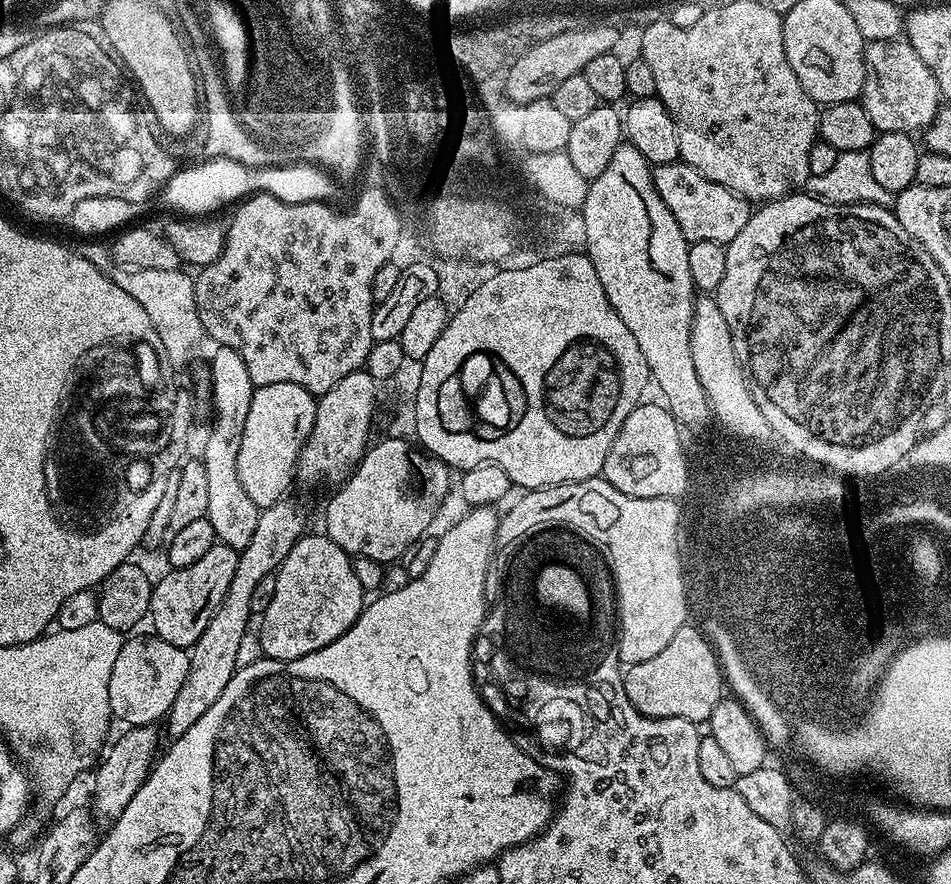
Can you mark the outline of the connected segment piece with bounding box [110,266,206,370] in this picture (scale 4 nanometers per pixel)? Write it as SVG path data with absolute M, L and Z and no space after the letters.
M116 266L113 269L110 272L112 281L118 286L122 286L122 290L126 290L126 294L130 294L130 298L134 298L134 302L138 302L138 306L142 306L142 310L146 310L146 318L150 318L150 322L154 322L154 330L158 330L157 337L162 338L161 348L170 353L170 362L173 369L180 370L180 368L186 367L188 364L188 355L200 343L205 343L206 340L204 327L198 318L195 279L191 275L187 276L184 270L180 268L175 268L174 270L146 270L145 268Z

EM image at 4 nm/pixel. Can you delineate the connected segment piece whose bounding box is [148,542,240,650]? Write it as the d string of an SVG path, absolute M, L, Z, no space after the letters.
M217 542L213 548L206 550L206 554L202 554L202 558L198 558L198 562L190 562L190 566L185 568L172 568L161 580L157 579L148 607L151 631L174 646L191 649L198 638L202 638L202 630L206 630L206 622L210 622L214 610L218 610L222 598L226 598L239 557L237 549Z

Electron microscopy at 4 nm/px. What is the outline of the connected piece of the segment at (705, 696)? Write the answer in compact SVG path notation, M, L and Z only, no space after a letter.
M680 628L674 638L654 658L627 665L623 699L636 707L639 715L649 718L686 718L707 722L710 710L722 698L726 683L711 642L699 628Z

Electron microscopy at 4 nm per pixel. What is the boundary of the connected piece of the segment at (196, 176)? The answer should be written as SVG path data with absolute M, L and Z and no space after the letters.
M201 159L201 164L181 167L162 189L162 197L176 214L188 218L204 218L219 208L237 202L258 192L268 192L274 198L289 202L313 200L315 204L335 201L338 180L332 172L314 164L282 165L276 168L251 168L242 162L226 159Z

